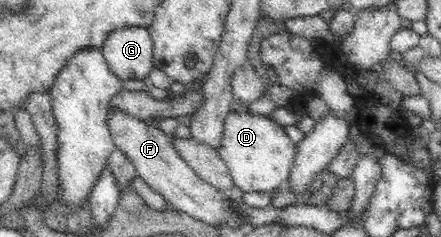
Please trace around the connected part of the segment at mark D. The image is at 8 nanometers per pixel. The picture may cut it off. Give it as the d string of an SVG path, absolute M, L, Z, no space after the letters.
M247 112L226 115L223 137L216 149L219 158L229 169L233 185L244 193L273 193L284 180L289 180L296 154L296 144L290 141L285 127L269 116L252 116Z

